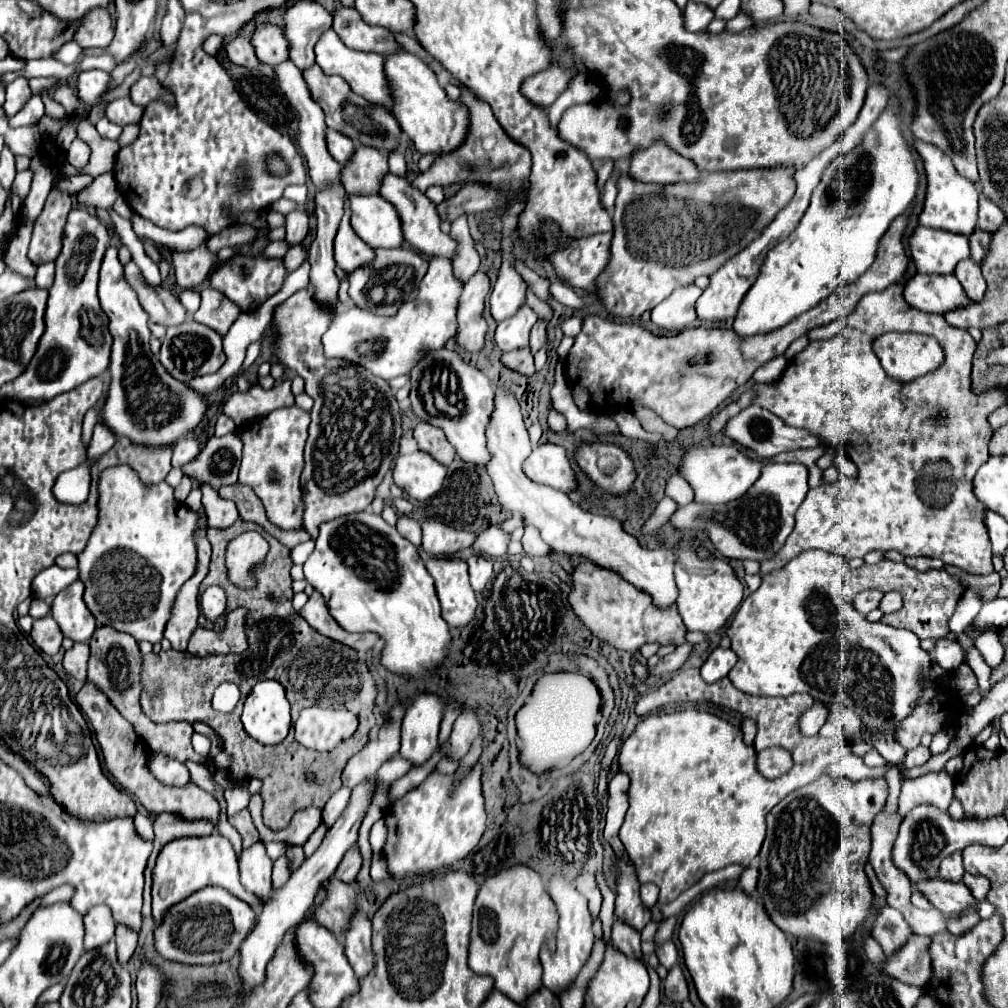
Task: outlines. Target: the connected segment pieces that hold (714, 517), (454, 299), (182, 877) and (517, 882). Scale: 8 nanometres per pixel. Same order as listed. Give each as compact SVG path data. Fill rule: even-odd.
M768 463L760 479L750 487L748 495L732 503L706 505L688 503L678 507L670 517L670 525L686 531L702 531L708 535L712 547L728 559L762 561L778 553L786 537L794 529L794 513L808 493L808 469L802 463Z
M432 257L428 273L420 283L420 293L414 301L402 303L394 317L372 315L360 307L338 311L322 335L324 355L328 359L346 359L372 371L372 375L390 381L398 375L406 375L412 365L424 355L422 351L440 349L458 327L456 311L462 293L462 283L454 277L452 263L442 257Z
M186 837L186 839L176 839L176 841L168 843L156 859L154 885L152 885L154 925L162 923L164 911L168 911L168 907L180 903L180 899L186 899L188 895L192 895L208 885L222 885L232 895L236 895L242 901L246 901L248 905L252 905L254 911L262 909L260 901L252 893L246 893L240 883L238 857L236 857L232 845L228 843L228 839L224 839L224 837Z
M516 865L500 875L488 877L478 893L474 905L472 933L470 933L470 969L476 975L494 979L494 987L522 1005L542 987L540 949L548 945L556 949L556 905L550 899L542 877L526 865Z

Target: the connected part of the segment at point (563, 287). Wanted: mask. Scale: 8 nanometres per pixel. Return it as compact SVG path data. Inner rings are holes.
M554 281L554 283L550 285L550 291L552 291L552 295L556 297L556 301L560 301L562 305L572 307L572 309L578 309L578 307L580 307L580 297L578 297L578 295L574 293L574 289L568 287L566 283Z

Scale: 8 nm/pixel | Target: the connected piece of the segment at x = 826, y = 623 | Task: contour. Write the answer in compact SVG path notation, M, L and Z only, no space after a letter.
M802 551L782 569L762 575L762 585L742 601L744 605L740 605L726 631L732 641L732 651L738 655L738 663L728 677L734 687L750 695L786 697L792 693L810 693L816 701L826 705L842 703L854 709L862 723L876 729L876 737L872 739L876 751L886 761L900 761L906 749L896 743L892 725L878 723L904 719L916 703L932 699L932 693L928 691L932 679L930 655L920 647L918 637L912 635L912 631L894 629L884 623L870 623L862 617L852 607L850 597L842 593L846 579L850 579L848 561L826 551Z

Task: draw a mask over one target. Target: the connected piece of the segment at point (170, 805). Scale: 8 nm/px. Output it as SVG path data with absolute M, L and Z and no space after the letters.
M86 681L86 685L80 689L80 693L76 695L76 703L82 709L82 713L88 717L88 721L92 723L94 731L96 731L96 739L102 747L104 753L104 763L106 769L112 773L112 777L132 795L136 795L140 799L140 803L154 815L158 815L160 811L168 811L172 815L184 815L184 819L208 819L217 827L220 806L217 800L208 795L206 791L202 791L200 787L196 787L194 783L186 785L186 787L168 787L162 785L146 767L148 765L148 747L142 743L142 739L136 735L132 723L128 723L120 711L108 701L108 697L92 683Z

